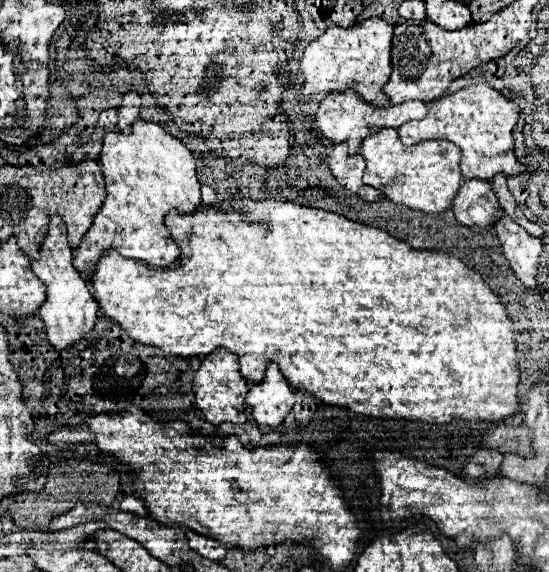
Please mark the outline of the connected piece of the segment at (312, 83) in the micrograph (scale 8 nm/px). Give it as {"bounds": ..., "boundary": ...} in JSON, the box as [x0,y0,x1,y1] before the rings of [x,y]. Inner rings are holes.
{"bounds":[301,18,393,106],"boundary":[[[367,18],[351,28],[329,26],[325,34],[313,40],[303,56],[301,56],[301,72],[305,76],[303,94],[317,92],[341,92],[347,88],[357,90],[357,94],[377,106],[387,106],[387,94],[383,92],[383,84],[387,76],[391,76],[391,38],[393,24],[383,18]]]}

